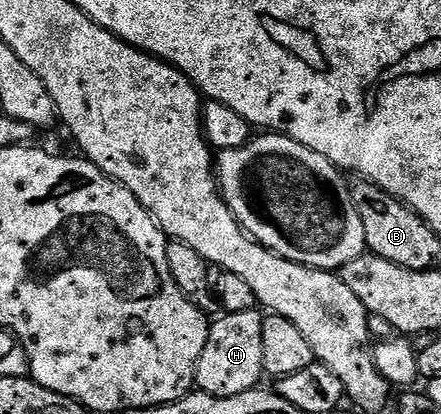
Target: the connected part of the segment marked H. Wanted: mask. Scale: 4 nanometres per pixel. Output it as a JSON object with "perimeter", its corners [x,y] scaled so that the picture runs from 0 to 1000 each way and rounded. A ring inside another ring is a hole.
{"perimeter":[[[585,746],[508,756],[476,780],[478,800],[465,821],[465,845],[447,870],[442,932],[485,961],[517,961],[580,940],[601,913],[592,860],[592,792],[599,761]],[[497,768],[497,771],[494,771]],[[490,773],[490,778],[488,778]]]}

